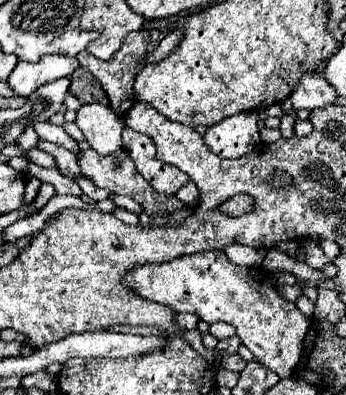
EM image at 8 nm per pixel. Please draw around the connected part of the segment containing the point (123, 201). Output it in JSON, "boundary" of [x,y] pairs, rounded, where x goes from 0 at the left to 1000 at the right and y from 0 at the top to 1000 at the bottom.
{"boundary":[[[321,489],[315,501],[324,501],[324,506],[335,511],[338,522],[358,524],[390,544],[402,544],[413,537],[413,527],[373,496],[353,496]]]}

